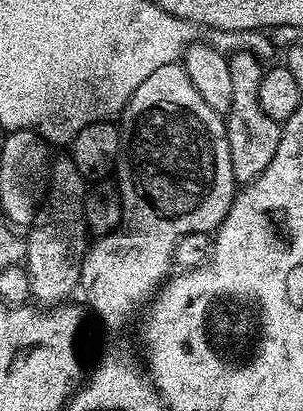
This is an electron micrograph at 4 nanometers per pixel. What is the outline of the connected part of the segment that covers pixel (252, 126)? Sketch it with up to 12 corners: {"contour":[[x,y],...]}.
{"contour":[[229,54],[232,107],[225,114],[235,182],[258,178],[282,125],[260,108],[263,62]]}

